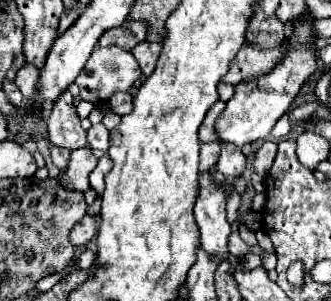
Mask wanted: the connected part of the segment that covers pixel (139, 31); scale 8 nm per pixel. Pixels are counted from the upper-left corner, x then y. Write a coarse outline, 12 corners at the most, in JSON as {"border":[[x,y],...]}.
{"border":[[126,20],[120,34],[104,32],[100,46],[132,50],[146,38],[146,24]]}

